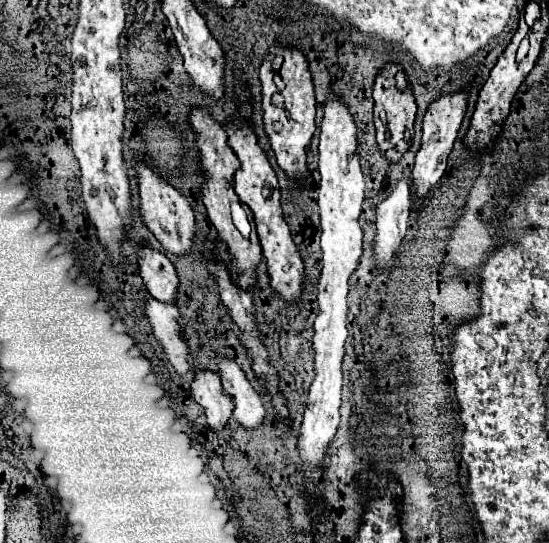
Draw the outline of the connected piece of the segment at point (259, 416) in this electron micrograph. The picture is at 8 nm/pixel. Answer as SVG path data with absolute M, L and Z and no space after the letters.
M231 360L219 362L219 376L227 394L233 396L235 412L233 418L245 430L257 430L265 418L265 406L261 394L249 384L245 372Z

